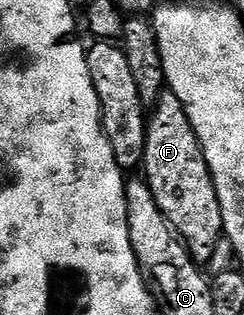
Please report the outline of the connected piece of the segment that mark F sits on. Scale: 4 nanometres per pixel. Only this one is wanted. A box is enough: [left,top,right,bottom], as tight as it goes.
[142,90,225,265]

